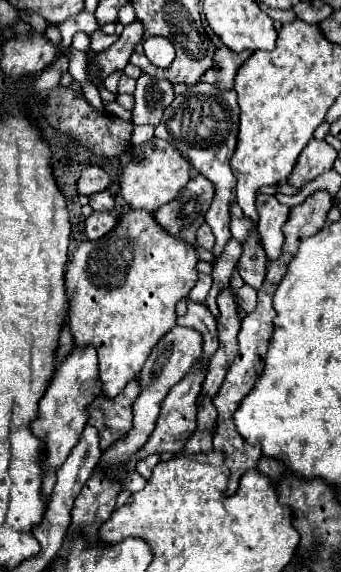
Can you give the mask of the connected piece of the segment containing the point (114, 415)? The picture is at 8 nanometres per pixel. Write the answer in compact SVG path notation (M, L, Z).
M133 379L117 397L109 399L99 395L89 407L89 425L99 429L103 451L115 445L115 441L123 439L133 429L133 403L139 393L139 379Z

